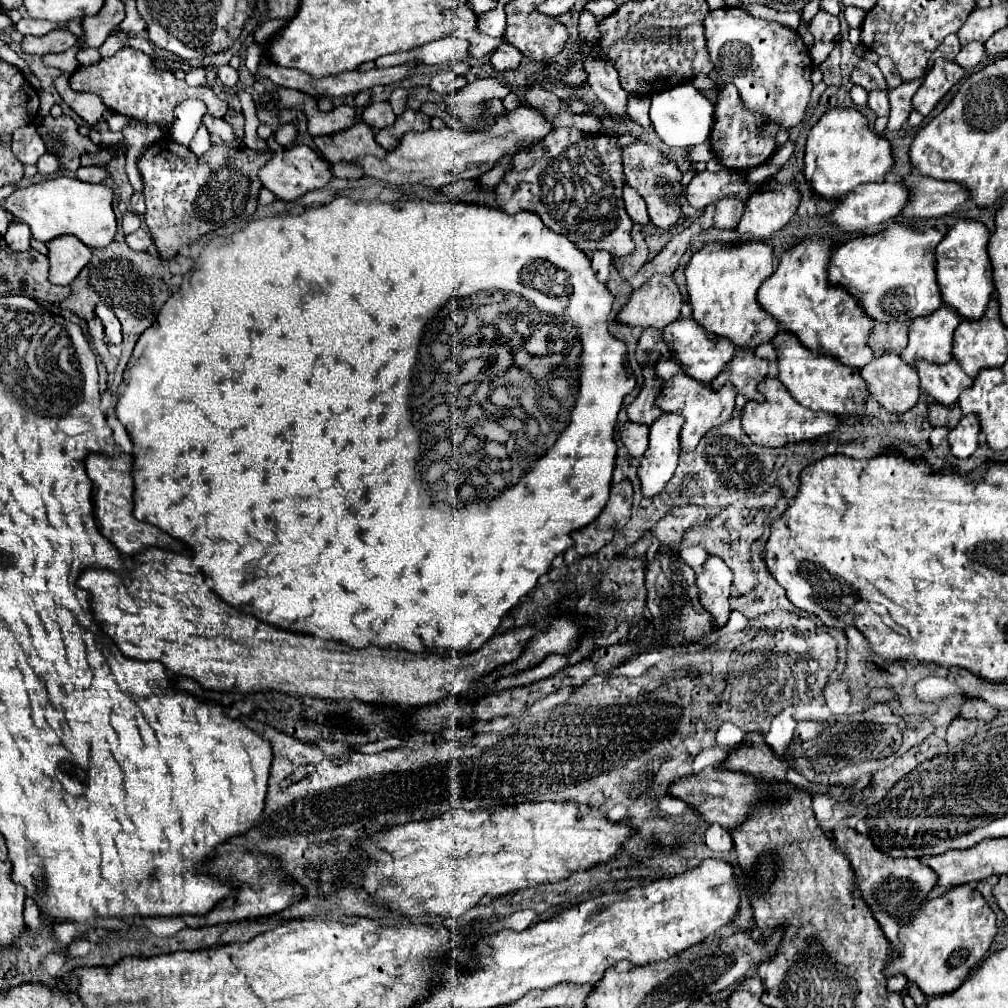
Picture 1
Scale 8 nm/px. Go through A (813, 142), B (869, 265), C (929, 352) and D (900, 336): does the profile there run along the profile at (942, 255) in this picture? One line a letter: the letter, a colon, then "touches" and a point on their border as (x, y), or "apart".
A: apart
B: touches (935, 271)
C: touches (953, 310)
D: apart

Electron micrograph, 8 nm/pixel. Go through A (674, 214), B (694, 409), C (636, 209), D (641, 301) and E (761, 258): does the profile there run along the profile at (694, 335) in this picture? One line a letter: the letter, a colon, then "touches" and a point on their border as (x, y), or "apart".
A: apart
B: touches (687, 373)
C: apart
D: touches (671, 323)
E: touches (711, 331)

